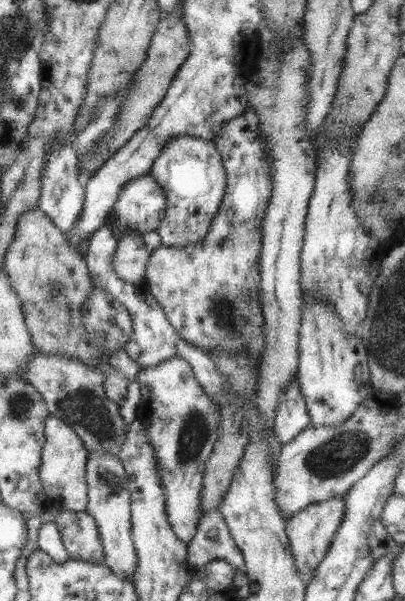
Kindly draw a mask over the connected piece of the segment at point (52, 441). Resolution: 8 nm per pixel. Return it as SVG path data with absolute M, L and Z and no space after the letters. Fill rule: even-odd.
M47 416L44 433L45 444L41 453L39 476L52 509L64 508L65 511L85 511L88 505L86 462L90 455L89 450L71 426L55 416Z

